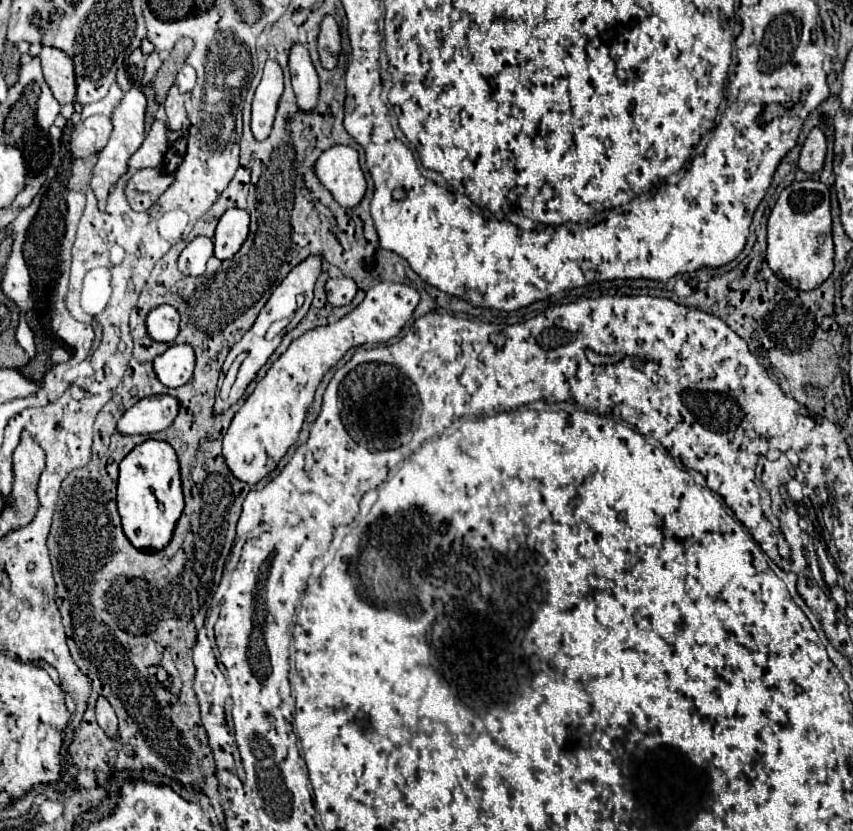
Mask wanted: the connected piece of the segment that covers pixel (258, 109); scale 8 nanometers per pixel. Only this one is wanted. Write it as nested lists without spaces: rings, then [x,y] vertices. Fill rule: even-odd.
[[[269,60],[265,64],[263,78],[255,90],[253,110],[251,110],[251,132],[257,142],[261,142],[269,136],[281,94],[283,94],[281,66],[277,62]]]

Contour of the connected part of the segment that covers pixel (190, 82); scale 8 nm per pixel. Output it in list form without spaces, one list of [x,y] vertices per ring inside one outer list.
[[[185,64],[185,66],[179,70],[179,74],[177,74],[177,78],[175,78],[175,84],[177,84],[177,88],[181,90],[181,94],[187,94],[187,92],[191,92],[191,90],[195,88],[195,80],[197,80],[195,70],[193,70],[189,64]]]

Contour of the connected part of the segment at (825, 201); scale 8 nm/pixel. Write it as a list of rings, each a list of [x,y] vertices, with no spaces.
[[[803,180],[787,186],[771,210],[767,242],[767,262],[777,278],[799,290],[821,286],[833,272],[829,188],[817,180]]]

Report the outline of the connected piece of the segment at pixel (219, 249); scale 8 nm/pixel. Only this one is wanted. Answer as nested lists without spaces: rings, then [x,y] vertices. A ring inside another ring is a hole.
[[[239,208],[227,210],[215,228],[213,256],[219,260],[233,258],[249,234],[249,214]]]

